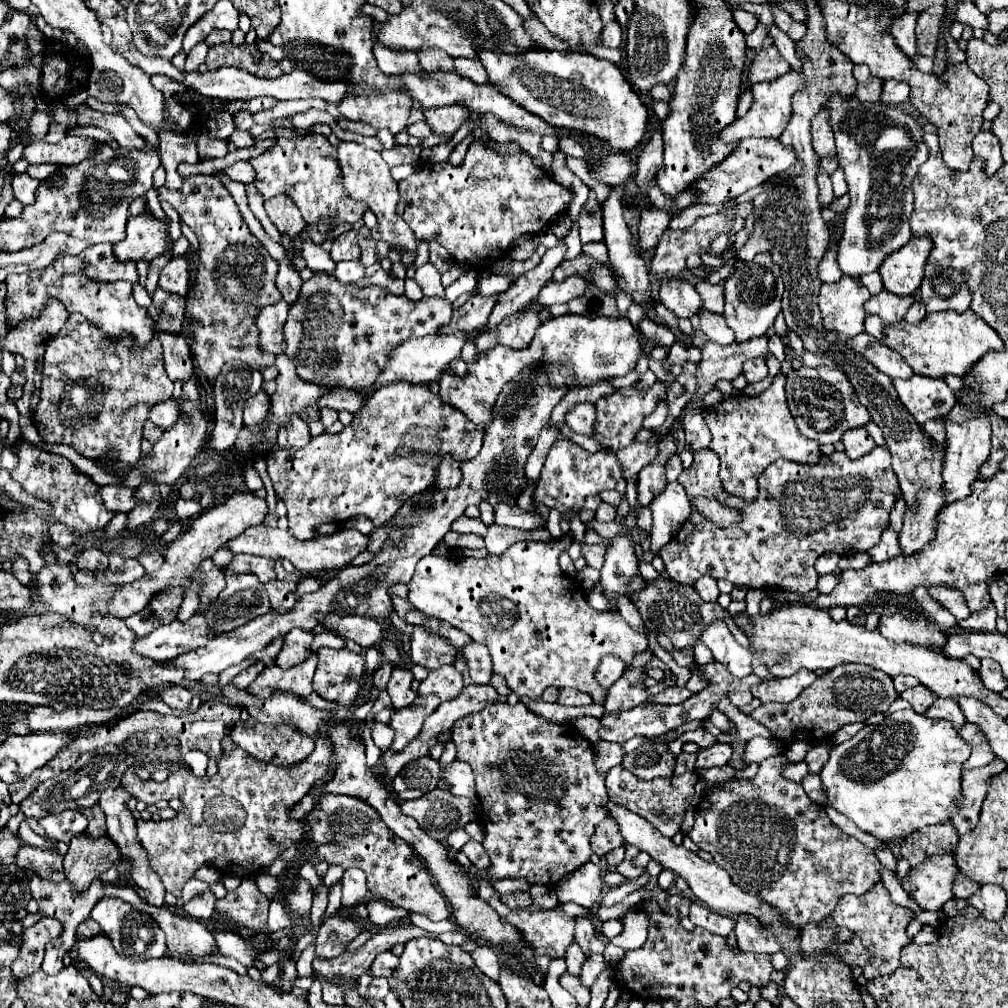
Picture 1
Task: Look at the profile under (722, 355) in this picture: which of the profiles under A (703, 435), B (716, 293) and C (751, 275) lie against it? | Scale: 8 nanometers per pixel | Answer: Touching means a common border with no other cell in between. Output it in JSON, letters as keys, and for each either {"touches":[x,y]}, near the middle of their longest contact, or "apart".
{"A":{"touches":[694,407]},"B":"apart","C":{"touches":[751,338]}}

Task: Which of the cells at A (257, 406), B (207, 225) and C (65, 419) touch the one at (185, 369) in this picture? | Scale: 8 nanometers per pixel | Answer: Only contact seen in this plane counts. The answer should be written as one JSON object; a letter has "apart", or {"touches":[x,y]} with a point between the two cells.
{"A":"apart","B":{"touches":[190,352]},"C":{"touches":[163,359]}}

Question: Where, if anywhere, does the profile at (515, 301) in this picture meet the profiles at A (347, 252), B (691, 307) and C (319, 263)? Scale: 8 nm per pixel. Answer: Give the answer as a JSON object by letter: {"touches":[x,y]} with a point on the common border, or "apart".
{"A":"apart","B":"apart","C":"apart"}

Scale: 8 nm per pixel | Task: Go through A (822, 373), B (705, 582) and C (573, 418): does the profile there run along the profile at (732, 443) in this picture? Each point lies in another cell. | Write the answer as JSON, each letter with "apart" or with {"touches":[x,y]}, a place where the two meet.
{"A":{"touches":[794,419]},"B":"apart","C":"apart"}

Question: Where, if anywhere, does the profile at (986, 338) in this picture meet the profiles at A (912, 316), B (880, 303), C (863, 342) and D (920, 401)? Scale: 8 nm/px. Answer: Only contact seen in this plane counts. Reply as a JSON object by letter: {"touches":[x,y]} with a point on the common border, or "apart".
{"A":{"touches":[914,323]},"B":{"touches":[883,321]},"C":{"touches":[890,348]},"D":{"touches":[929,376]}}

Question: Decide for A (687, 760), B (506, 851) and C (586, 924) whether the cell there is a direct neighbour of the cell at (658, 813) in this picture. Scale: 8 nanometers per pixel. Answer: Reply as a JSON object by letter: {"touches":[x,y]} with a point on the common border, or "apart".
{"A":{"touches":[684,772]},"B":{"touches":[606,788]},"C":"apart"}

